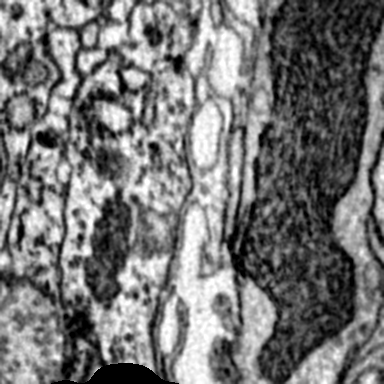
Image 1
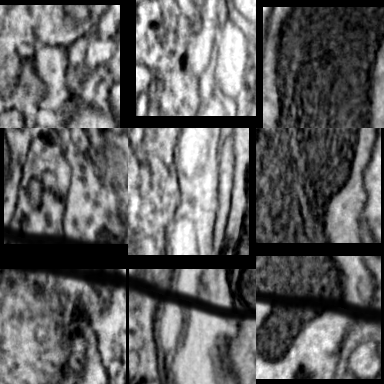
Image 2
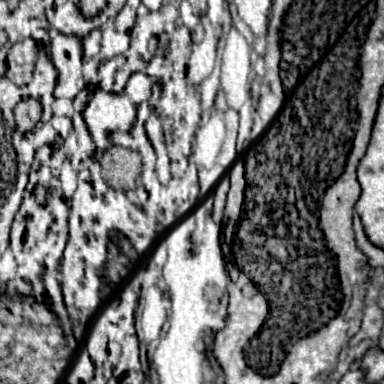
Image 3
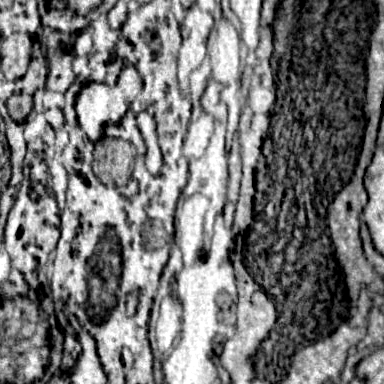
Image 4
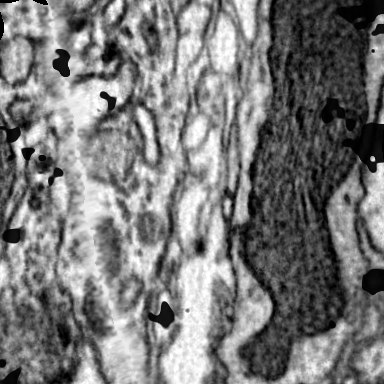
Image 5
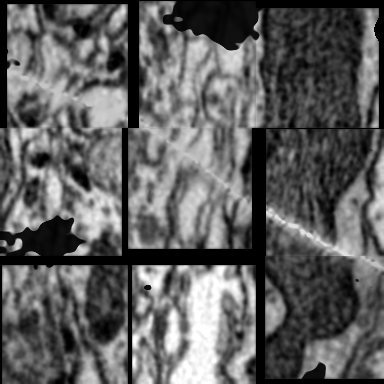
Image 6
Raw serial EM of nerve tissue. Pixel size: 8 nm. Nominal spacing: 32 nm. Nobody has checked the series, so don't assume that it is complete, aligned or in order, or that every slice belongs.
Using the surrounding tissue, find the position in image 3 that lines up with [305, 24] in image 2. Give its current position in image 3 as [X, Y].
[306, 19]

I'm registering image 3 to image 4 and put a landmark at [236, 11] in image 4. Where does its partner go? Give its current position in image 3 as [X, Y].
[245, 18]

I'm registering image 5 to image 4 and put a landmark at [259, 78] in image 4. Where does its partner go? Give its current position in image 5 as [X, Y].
[257, 72]

